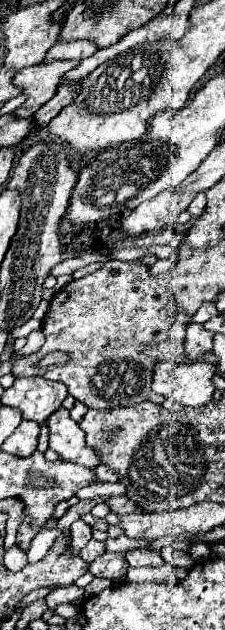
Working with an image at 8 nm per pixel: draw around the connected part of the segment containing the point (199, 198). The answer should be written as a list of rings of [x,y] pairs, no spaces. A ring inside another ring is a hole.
[[[201,192],[201,194],[197,194],[195,200],[189,204],[187,212],[189,212],[193,218],[201,218],[201,214],[205,212],[205,204],[207,204],[207,200],[205,200],[205,194]]]

